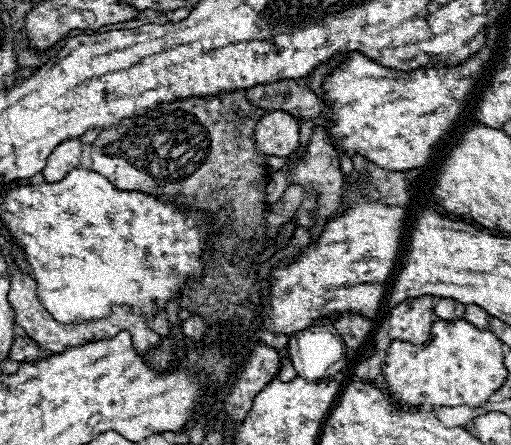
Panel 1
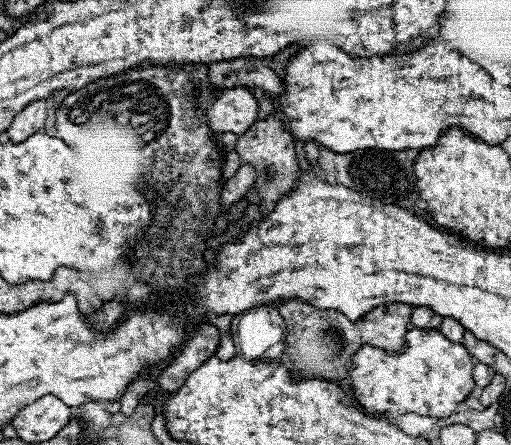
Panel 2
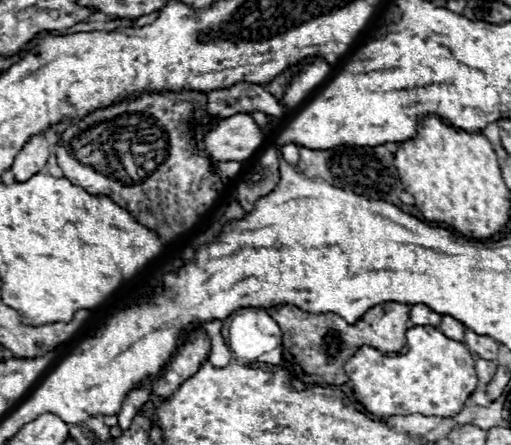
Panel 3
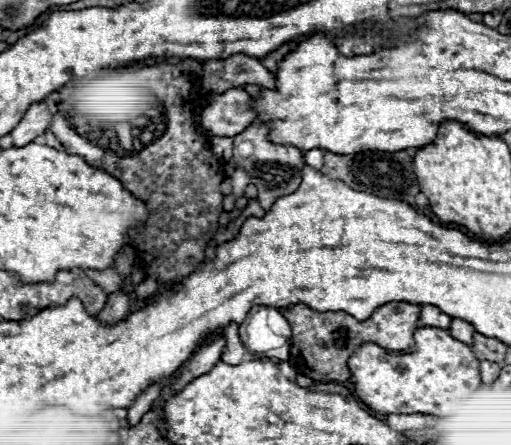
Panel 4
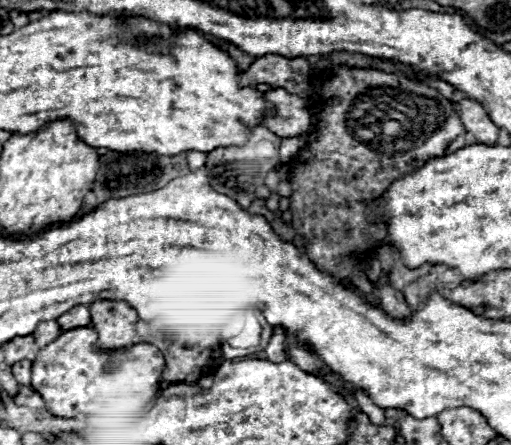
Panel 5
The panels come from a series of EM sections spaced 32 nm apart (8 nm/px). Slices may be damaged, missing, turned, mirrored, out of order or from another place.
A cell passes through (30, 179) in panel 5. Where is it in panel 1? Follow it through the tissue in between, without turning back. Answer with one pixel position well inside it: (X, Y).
(475, 171)

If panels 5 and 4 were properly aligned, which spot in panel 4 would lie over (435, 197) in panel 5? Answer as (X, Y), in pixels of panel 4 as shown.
(75, 197)

